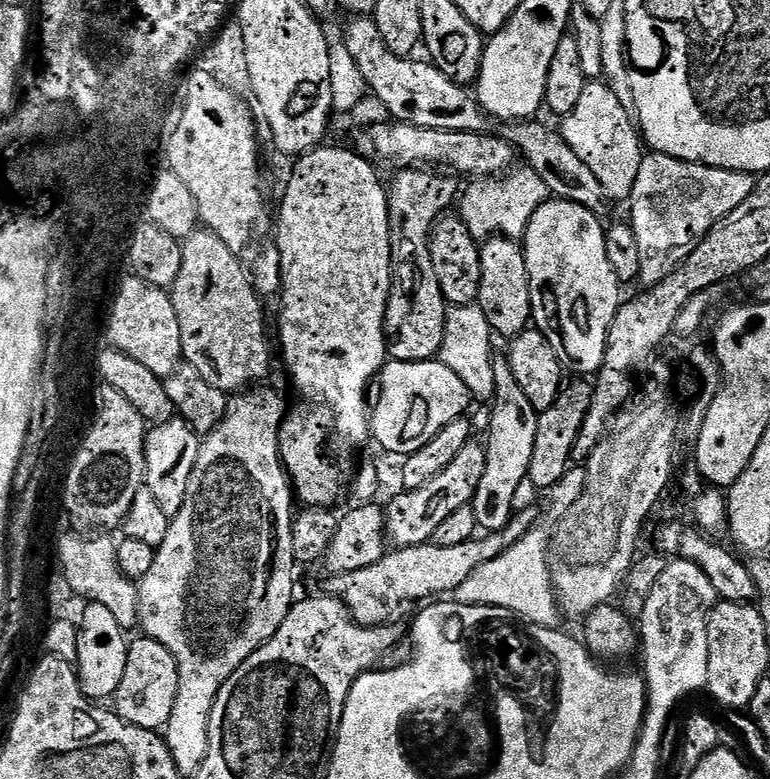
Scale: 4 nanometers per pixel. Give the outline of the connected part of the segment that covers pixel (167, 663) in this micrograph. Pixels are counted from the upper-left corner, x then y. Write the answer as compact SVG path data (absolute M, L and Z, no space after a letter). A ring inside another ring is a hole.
M133 639L128 649L126 674L122 674L122 686L118 686L114 697L114 711L128 724L160 730L167 725L170 714L174 714L180 685L178 666L169 648L162 647L156 640L139 639Z

